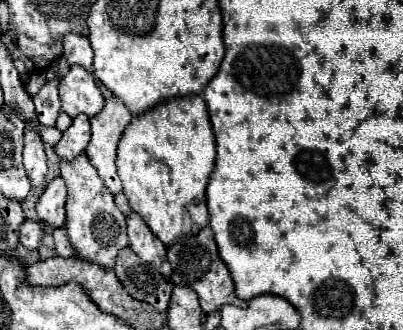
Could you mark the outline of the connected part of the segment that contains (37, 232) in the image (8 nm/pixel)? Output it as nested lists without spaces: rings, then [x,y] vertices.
[[[26,219],[26,221],[20,225],[20,231],[18,231],[20,243],[24,243],[28,249],[40,247],[42,237],[44,237],[44,229],[46,229],[46,225],[42,225],[42,223],[38,223],[38,221]]]

